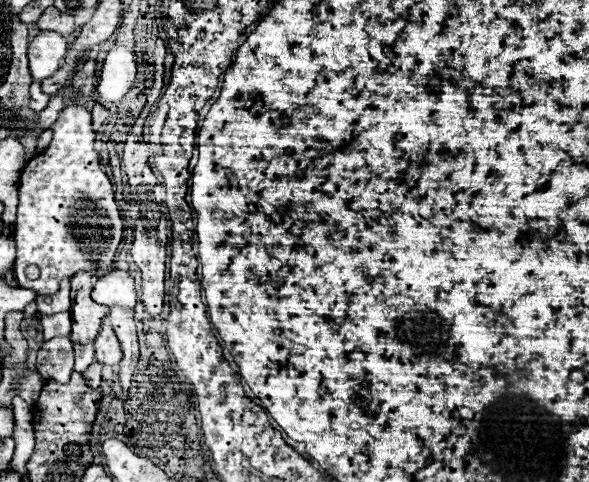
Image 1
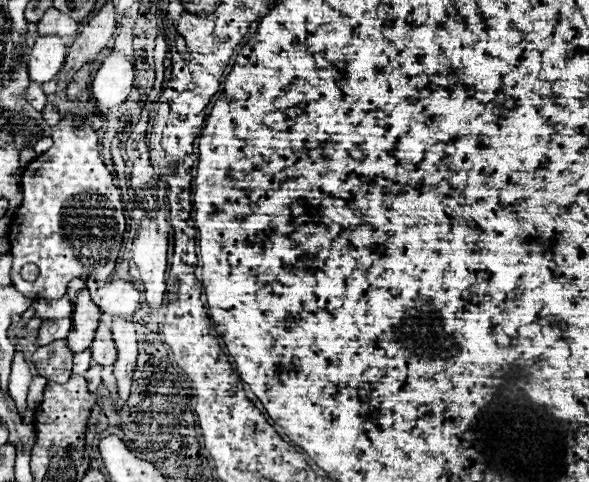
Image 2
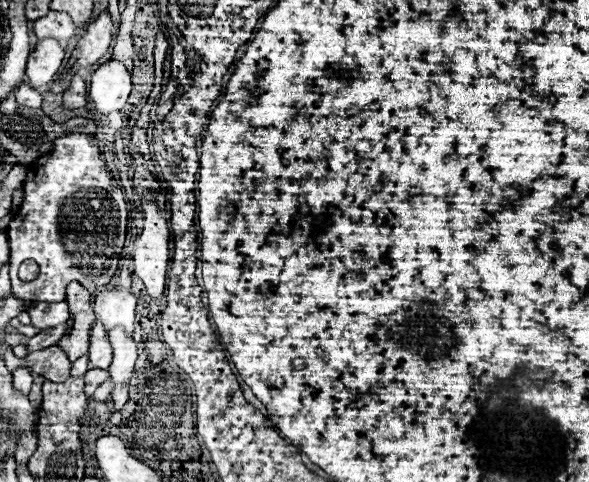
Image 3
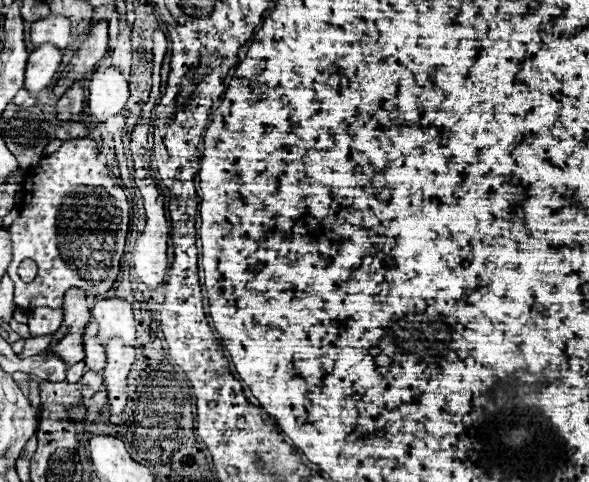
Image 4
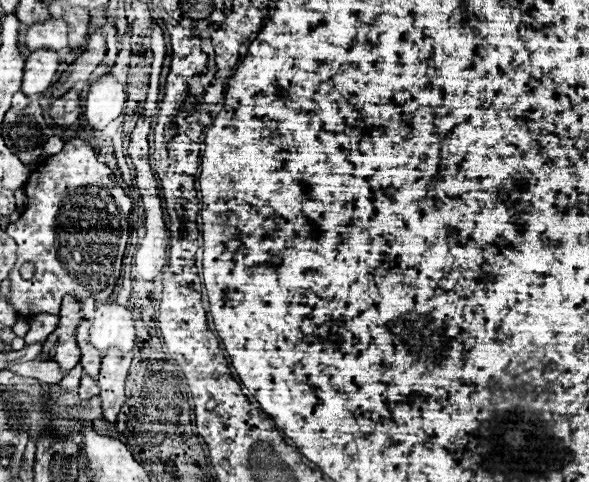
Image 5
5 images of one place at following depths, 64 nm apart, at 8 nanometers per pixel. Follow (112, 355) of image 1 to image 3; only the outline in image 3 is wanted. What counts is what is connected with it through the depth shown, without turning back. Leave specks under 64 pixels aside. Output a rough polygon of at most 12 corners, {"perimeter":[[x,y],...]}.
{"perimeter":[[102,324],[92,328],[88,354],[90,368],[106,370],[112,346]]}

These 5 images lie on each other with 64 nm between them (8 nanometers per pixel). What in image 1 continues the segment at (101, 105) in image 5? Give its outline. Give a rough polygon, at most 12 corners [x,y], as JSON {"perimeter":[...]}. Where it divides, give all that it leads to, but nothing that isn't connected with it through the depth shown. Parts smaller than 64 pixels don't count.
{"perimeter":[[114,46],[98,78],[100,102],[120,102],[136,80],[136,56]]}

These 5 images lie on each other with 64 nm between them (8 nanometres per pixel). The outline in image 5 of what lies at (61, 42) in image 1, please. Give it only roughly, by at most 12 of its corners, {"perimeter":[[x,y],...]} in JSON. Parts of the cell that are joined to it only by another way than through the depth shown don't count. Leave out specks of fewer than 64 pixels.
{"perimeter":[[36,50],[26,58],[22,92],[44,94],[58,70],[54,50]]}

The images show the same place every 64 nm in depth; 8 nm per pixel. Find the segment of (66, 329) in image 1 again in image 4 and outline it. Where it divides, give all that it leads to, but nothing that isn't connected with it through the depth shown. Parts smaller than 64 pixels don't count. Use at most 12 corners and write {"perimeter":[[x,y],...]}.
{"perimeter":[[54,334],[28,338],[20,358],[48,350]]}

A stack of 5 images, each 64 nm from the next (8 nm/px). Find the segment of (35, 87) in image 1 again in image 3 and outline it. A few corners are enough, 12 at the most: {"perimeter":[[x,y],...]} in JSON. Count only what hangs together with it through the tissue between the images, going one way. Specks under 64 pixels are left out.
{"perimeter":[[22,84],[16,100],[30,108],[42,108],[42,94]]}

